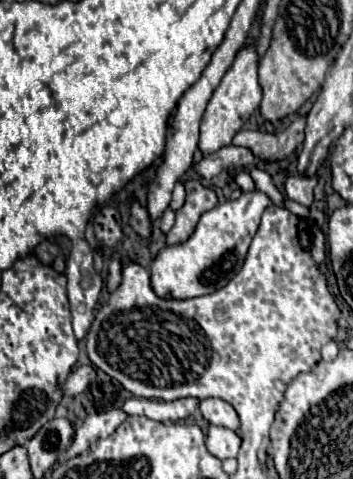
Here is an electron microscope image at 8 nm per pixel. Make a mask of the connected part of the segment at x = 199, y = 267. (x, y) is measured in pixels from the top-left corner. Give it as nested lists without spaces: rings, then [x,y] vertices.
[[[250,191],[242,193],[238,199],[224,201],[214,209],[206,211],[192,237],[186,243],[164,247],[152,261],[152,287],[158,297],[190,299],[198,295],[208,295],[222,289],[242,267],[250,241],[258,229],[260,217],[272,201],[266,193]]]

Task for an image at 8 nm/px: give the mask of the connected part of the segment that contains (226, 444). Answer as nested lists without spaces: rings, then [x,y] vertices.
[[[210,427],[208,429],[208,437],[206,437],[206,447],[208,451],[218,457],[218,459],[228,459],[228,457],[236,457],[238,455],[238,449],[240,449],[240,443],[242,439],[226,429],[226,427]]]

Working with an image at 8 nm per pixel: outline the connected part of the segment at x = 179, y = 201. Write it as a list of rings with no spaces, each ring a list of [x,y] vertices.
[[[178,183],[178,185],[174,187],[174,193],[172,193],[170,209],[172,209],[172,211],[178,211],[178,209],[184,205],[184,197],[186,197],[186,193],[184,193],[184,185]]]

